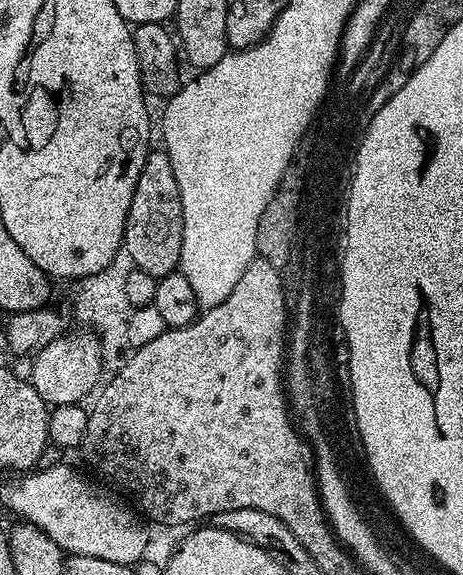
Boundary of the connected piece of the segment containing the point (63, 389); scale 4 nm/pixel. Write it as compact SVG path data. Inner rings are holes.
M92 329L80 330L84 331L69 330L54 341L50 341L50 345L46 345L46 349L31 356L32 375L30 374L30 382L49 408L74 405L75 403L83 404L84 398L92 390L93 394L101 382L100 370L104 367L103 349L105 350L102 346L101 336Z

